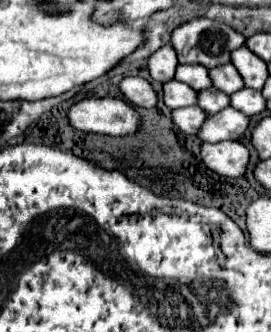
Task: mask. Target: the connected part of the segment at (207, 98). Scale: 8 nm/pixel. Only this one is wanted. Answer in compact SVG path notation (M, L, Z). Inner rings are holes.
M206 88L206 90L200 90L198 92L198 102L196 102L206 114L216 114L216 112L220 112L222 108L226 108L226 106L230 106L230 98L224 94L224 92L220 92L220 90L216 90L216 88Z

